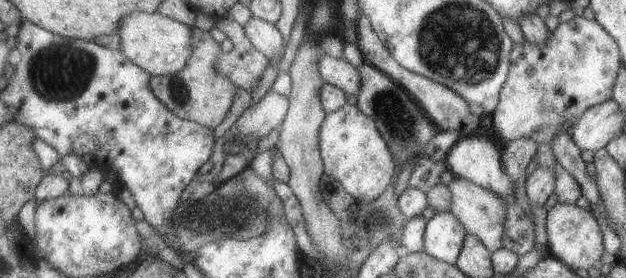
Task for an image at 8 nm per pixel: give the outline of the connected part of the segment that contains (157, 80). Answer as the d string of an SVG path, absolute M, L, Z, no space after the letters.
M197 27L191 30L191 55L183 69L171 75L150 76L148 85L153 95L179 119L193 121L207 129L215 129L229 111L236 86L215 71L215 61L221 55L219 44L207 33Z

